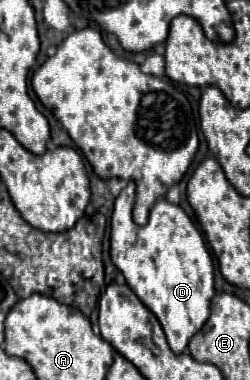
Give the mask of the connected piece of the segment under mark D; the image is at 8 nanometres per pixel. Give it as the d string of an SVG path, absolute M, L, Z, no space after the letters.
M129 181L115 198L111 216L111 260L123 272L139 300L159 318L171 350L181 354L189 338L199 332L209 318L209 304L215 294L213 260L189 214L165 198L151 208L149 222L137 226L131 218L135 192L135 183Z

